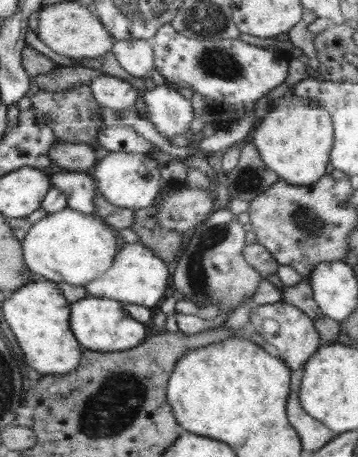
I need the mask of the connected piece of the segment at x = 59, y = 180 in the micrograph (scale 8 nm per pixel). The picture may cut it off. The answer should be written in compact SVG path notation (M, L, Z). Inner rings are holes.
M56 167L53 170L53 185L67 196L69 208L85 214L95 213L97 189L90 172L73 172Z

